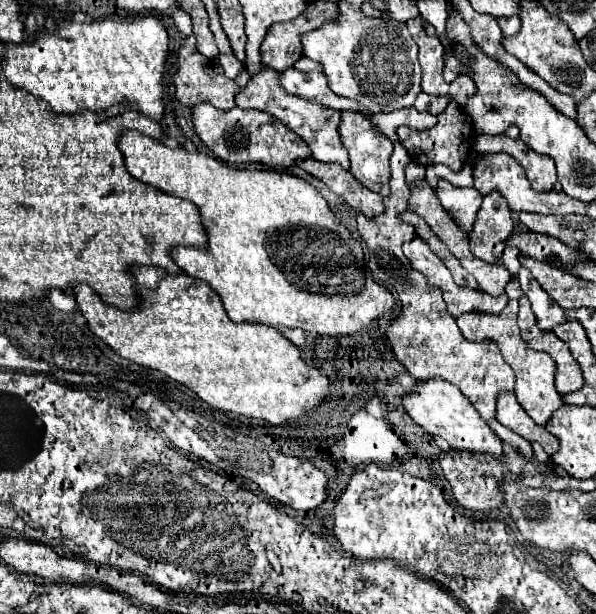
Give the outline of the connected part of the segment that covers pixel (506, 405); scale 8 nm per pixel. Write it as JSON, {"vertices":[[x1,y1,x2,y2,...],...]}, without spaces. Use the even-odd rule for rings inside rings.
{"vertices":[[513,392,499,394,499,398,497,398,497,420,503,426,517,432,519,436,523,436,525,440,539,442,547,454,557,452,557,446,559,446,557,438,529,418,529,414,521,408,521,404,517,402]]}

